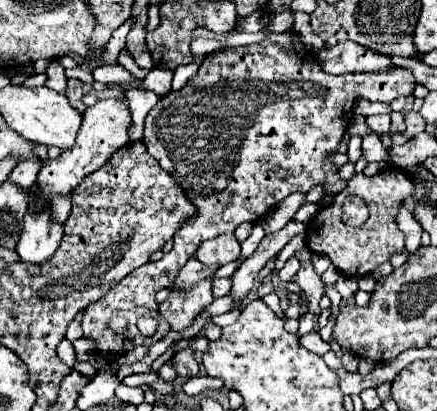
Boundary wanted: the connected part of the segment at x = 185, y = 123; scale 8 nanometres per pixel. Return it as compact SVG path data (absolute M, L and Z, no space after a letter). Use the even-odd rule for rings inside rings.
M267 31L265 39L255 45L243 47L221 47L217 51L207 53L195 77L181 91L173 91L167 97L161 97L159 103L145 117L145 133L143 143L149 155L185 189L187 199L197 207L197 215L187 217L183 225L173 235L173 249L163 255L159 261L149 261L127 277L123 277L109 293L105 293L99 301L91 303L83 311L83 335L95 339L97 351L99 345L107 345L105 351L113 355L123 353L123 339L133 339L135 345L153 345L163 339L171 329L167 321L159 321L153 337L143 337L137 329L139 317L155 317L159 319L159 309L155 301L155 293L165 289L169 281L173 281L173 273L191 259L205 239L213 239L223 233L233 233L237 225L249 221L257 223L269 209L273 209L279 201L283 201L291 193L307 193L313 185L323 183L325 195L339 193L345 189L345 183L339 179L333 163L325 161L329 151L337 151L337 145L351 121L351 105L357 97L365 97L371 101L391 103L399 95L411 95L415 87L415 77L409 69L397 67L391 73L347 73L347 75L329 75L325 73L315 53L309 53L305 45L299 41L293 31ZM113 315L127 319L129 337L119 337L113 333L107 323Z

